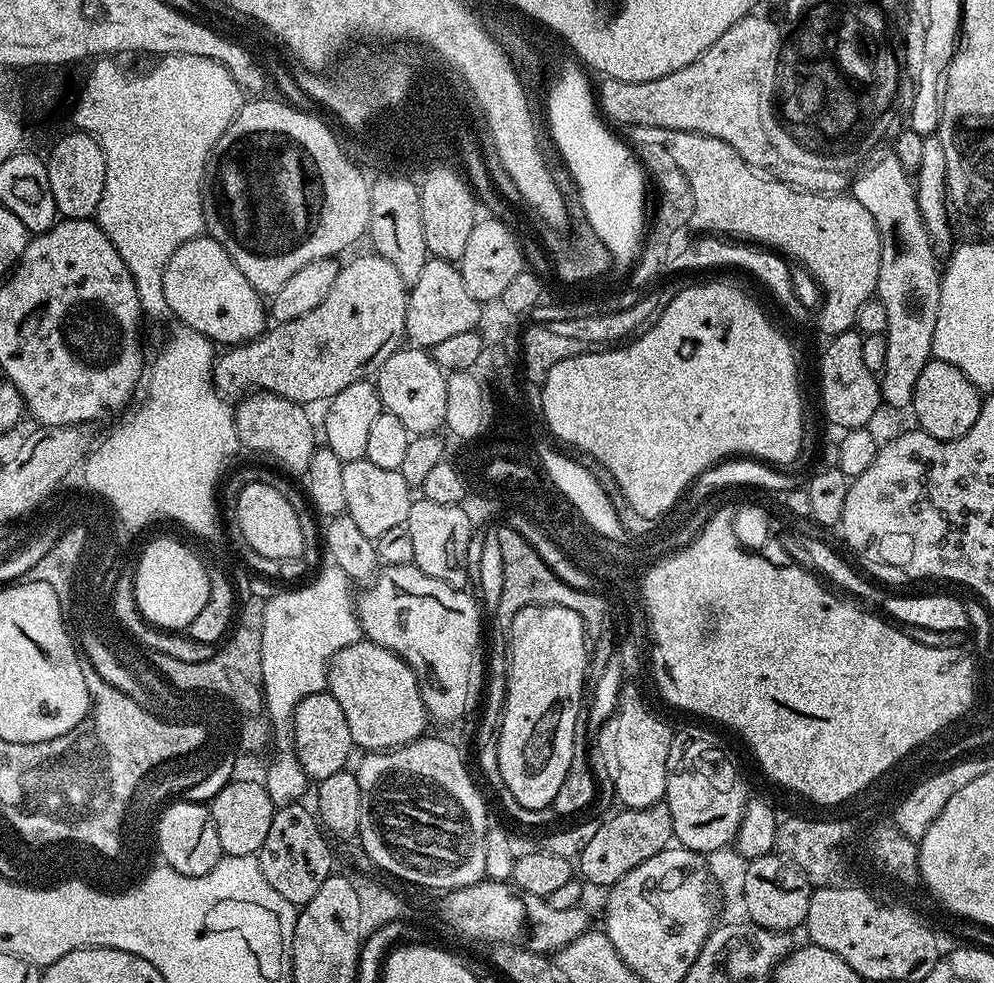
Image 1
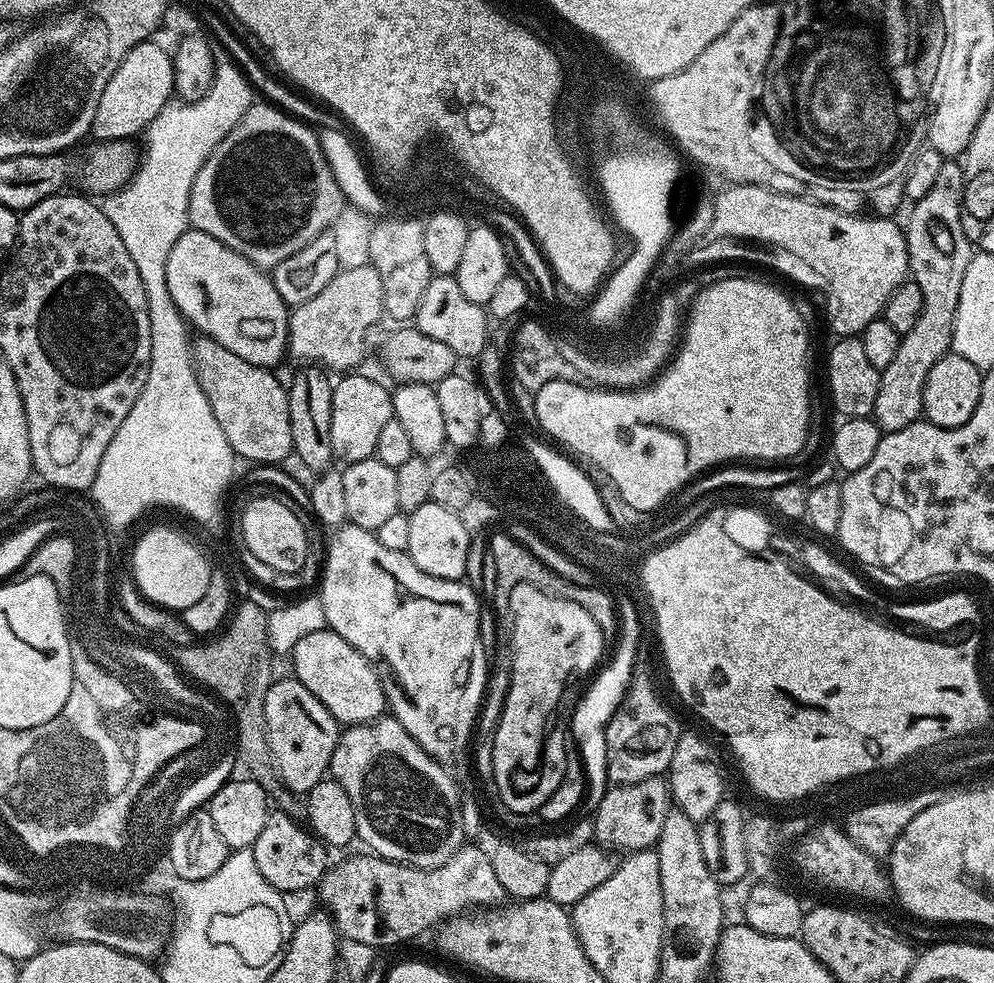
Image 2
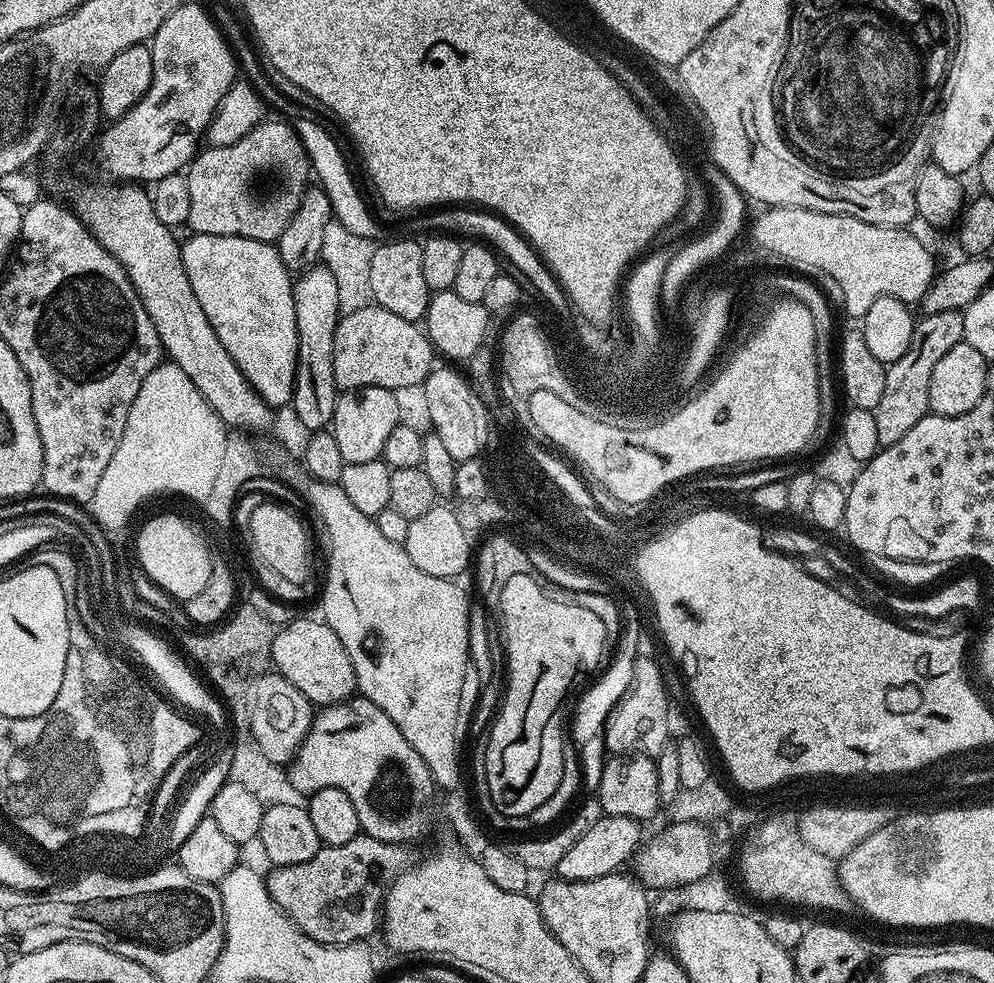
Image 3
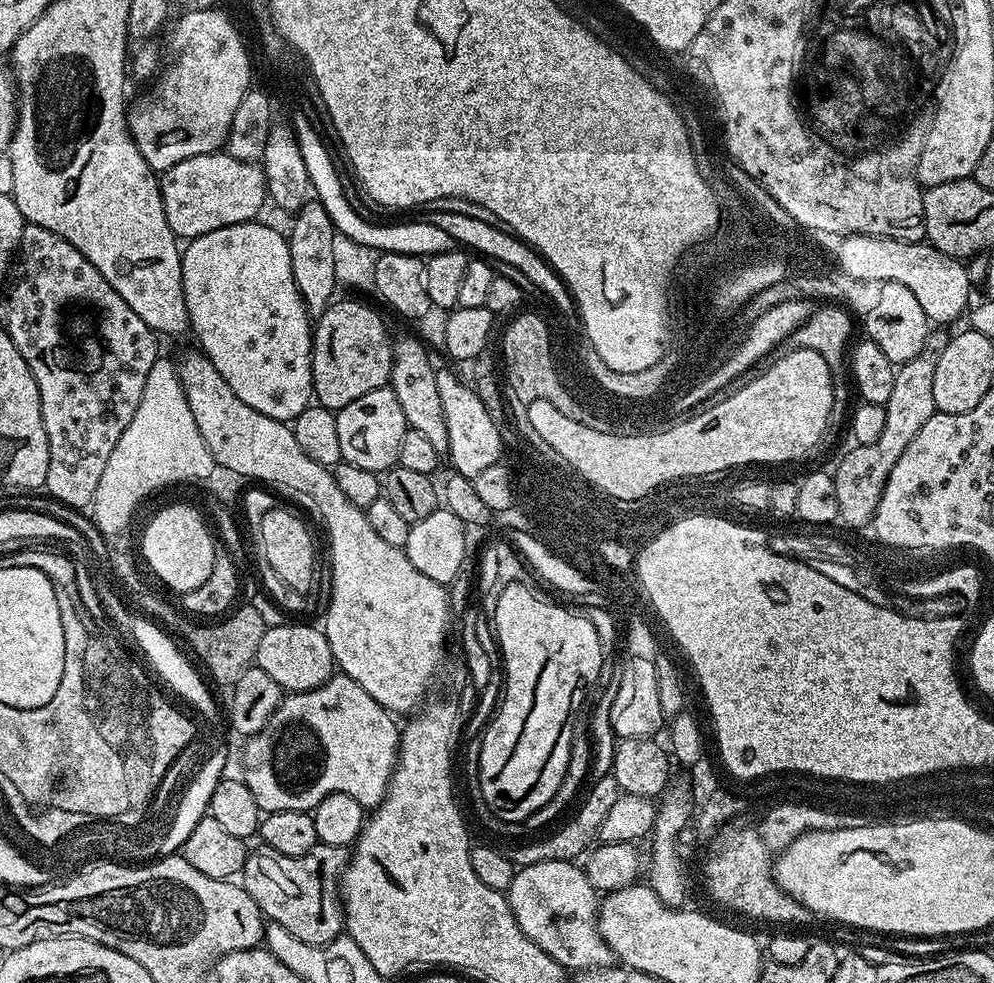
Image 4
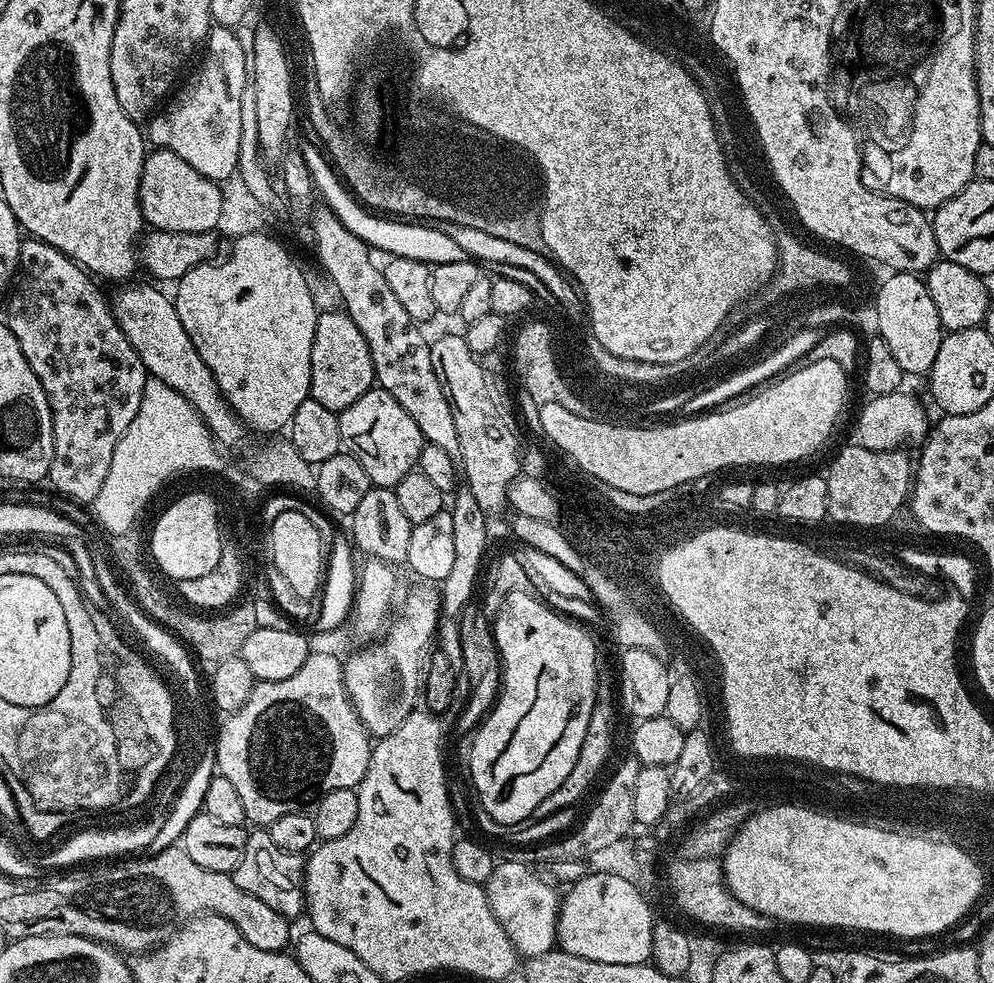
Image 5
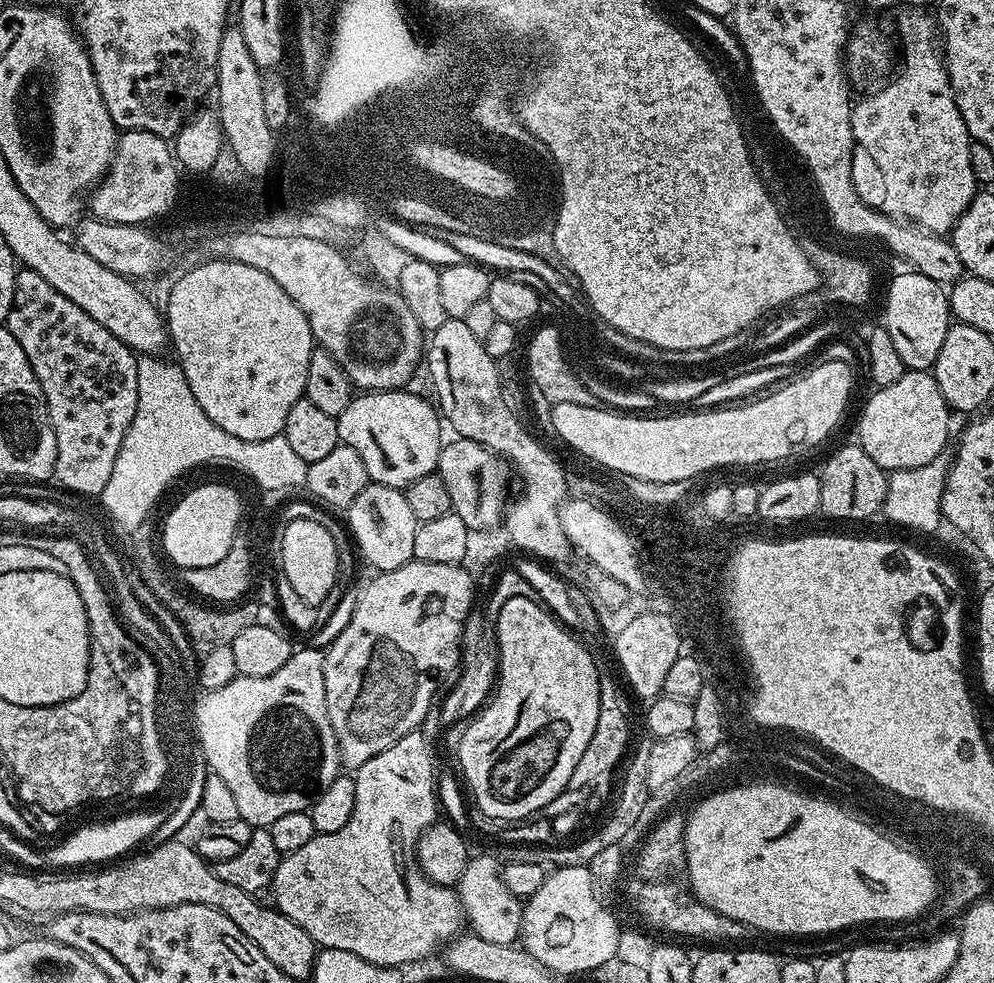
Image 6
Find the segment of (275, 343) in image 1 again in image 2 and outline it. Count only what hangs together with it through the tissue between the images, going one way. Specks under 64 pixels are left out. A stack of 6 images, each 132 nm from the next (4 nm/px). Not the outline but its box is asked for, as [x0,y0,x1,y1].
[288,263,384,374]

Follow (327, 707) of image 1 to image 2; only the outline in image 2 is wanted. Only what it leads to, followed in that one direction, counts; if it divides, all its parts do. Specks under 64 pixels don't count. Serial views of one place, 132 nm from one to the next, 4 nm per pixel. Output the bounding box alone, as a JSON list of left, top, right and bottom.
[266,678,341,794]

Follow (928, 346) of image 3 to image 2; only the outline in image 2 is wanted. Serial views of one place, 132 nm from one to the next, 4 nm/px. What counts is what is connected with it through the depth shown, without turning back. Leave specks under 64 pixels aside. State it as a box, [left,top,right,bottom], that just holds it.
[872,158,974,433]

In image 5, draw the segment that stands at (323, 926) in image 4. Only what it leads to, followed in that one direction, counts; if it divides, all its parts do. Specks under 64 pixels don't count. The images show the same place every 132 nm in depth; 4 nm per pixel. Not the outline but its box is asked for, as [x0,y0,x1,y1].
[231,826,305,918]

